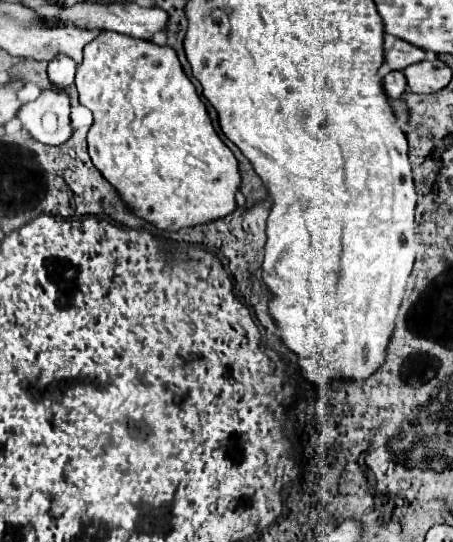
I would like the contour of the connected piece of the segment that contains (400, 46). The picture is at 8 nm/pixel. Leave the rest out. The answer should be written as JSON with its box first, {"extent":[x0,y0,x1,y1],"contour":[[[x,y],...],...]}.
{"extent":[385,39,425,71],"contour":[[[397,39],[395,45],[389,49],[389,53],[385,55],[385,61],[391,71],[403,71],[405,67],[419,63],[423,59],[425,59],[425,51],[415,49],[415,45],[409,45],[401,39]]]}

